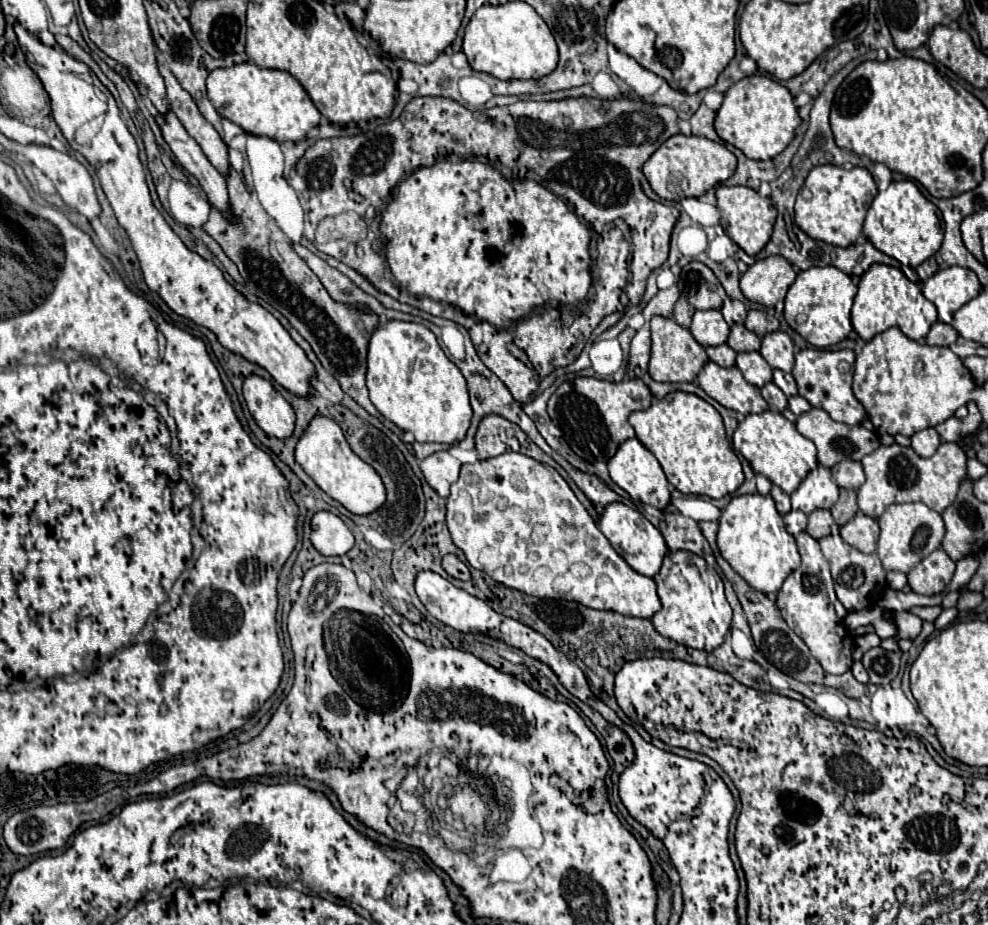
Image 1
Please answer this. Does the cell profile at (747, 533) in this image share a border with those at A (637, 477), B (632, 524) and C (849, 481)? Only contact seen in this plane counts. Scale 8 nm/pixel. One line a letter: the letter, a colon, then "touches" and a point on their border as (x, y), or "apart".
A: apart
B: apart
C: apart

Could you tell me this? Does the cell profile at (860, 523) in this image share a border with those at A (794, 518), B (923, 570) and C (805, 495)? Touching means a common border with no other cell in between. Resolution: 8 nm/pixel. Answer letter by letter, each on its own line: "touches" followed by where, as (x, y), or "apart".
A: apart
B: apart
C: apart

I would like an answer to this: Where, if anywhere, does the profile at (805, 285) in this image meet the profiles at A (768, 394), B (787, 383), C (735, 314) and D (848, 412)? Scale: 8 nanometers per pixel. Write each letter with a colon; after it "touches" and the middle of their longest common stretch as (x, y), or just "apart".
A: apart
B: apart
C: apart
D: touches (818, 347)

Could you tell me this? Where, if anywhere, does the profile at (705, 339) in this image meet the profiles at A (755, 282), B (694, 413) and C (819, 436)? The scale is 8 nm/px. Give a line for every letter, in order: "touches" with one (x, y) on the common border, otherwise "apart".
A: apart
B: apart
C: apart

